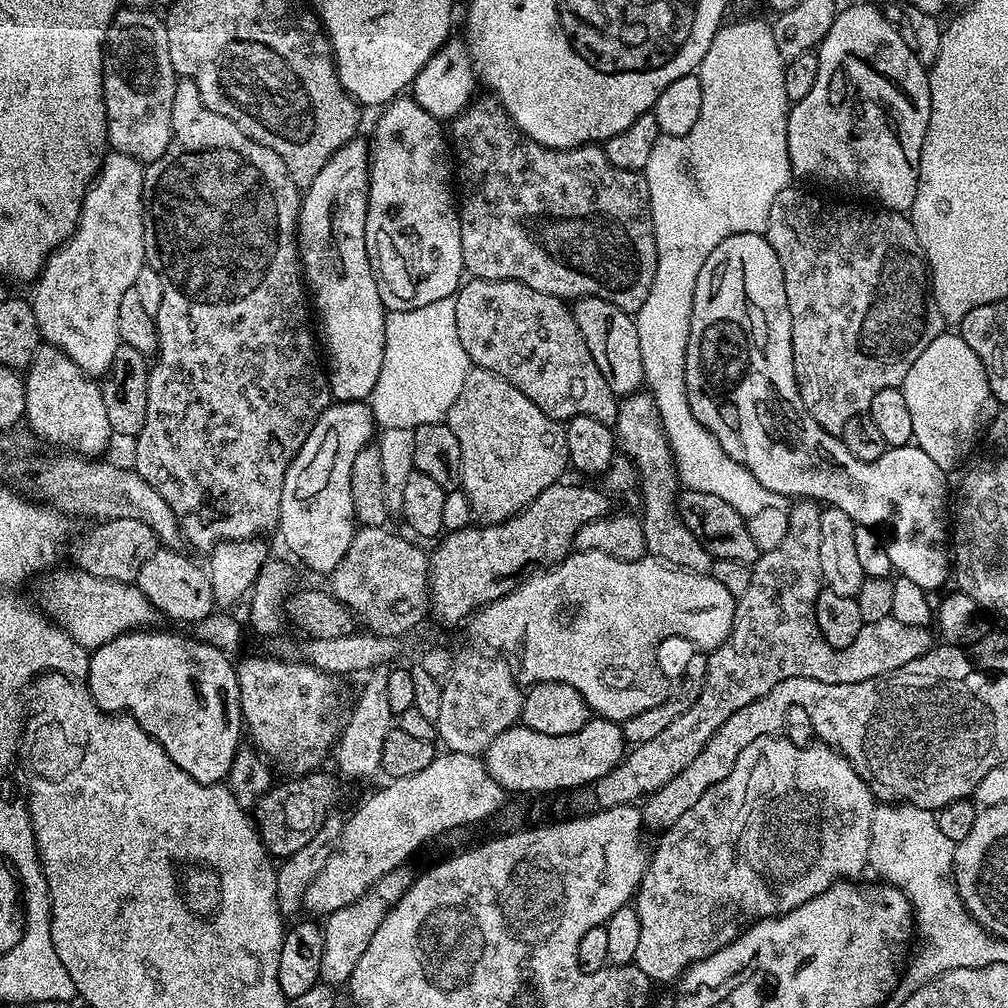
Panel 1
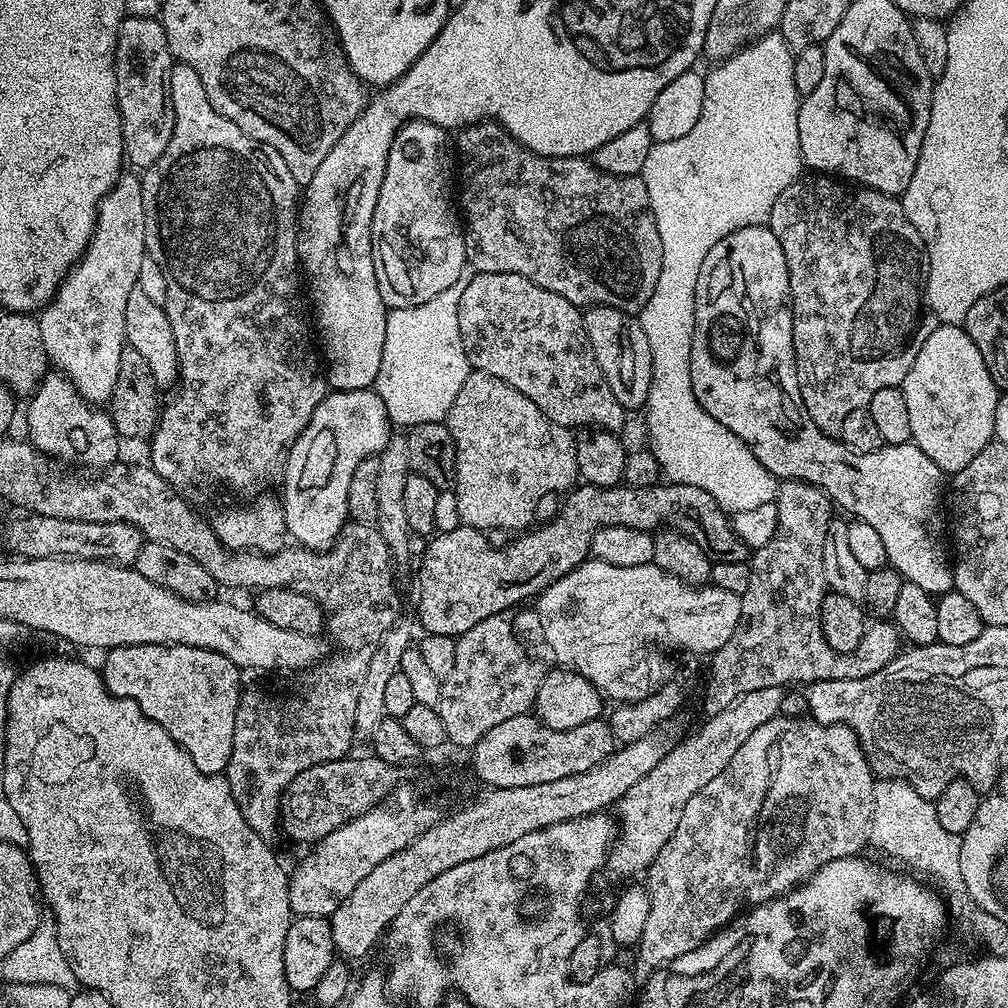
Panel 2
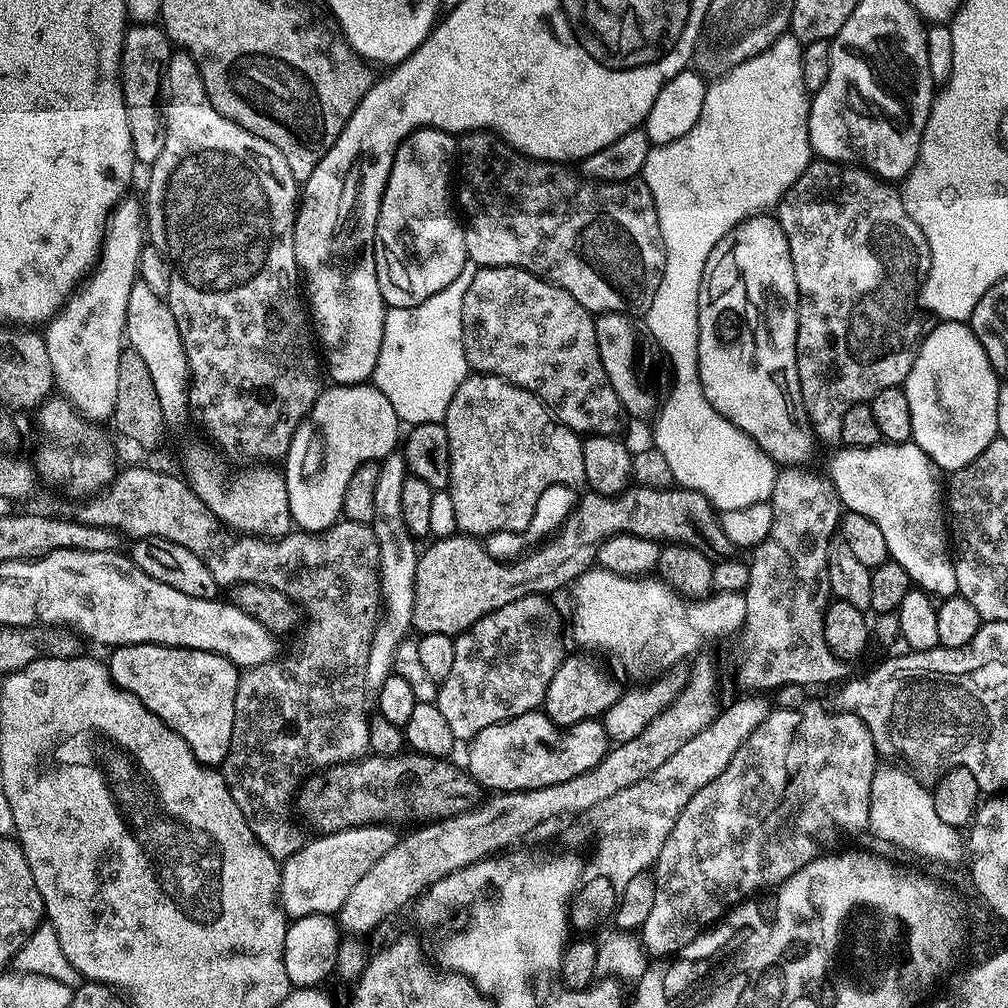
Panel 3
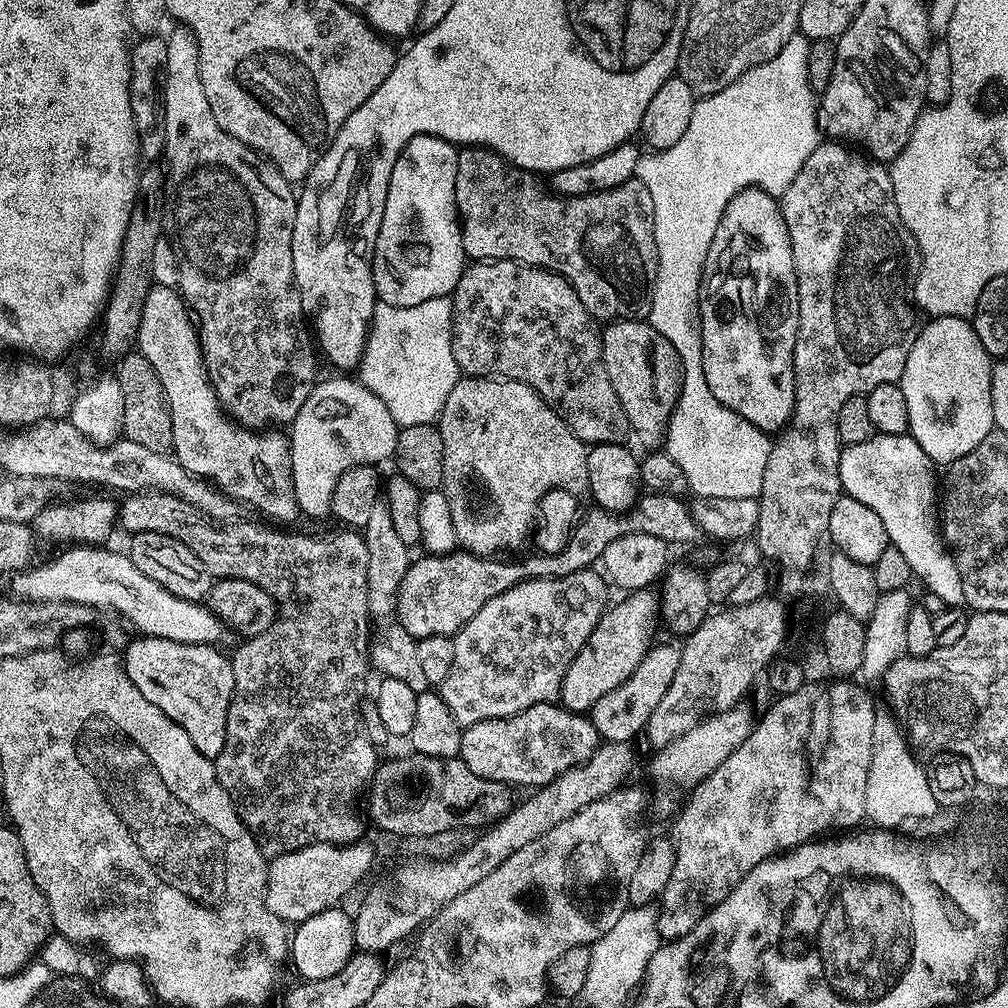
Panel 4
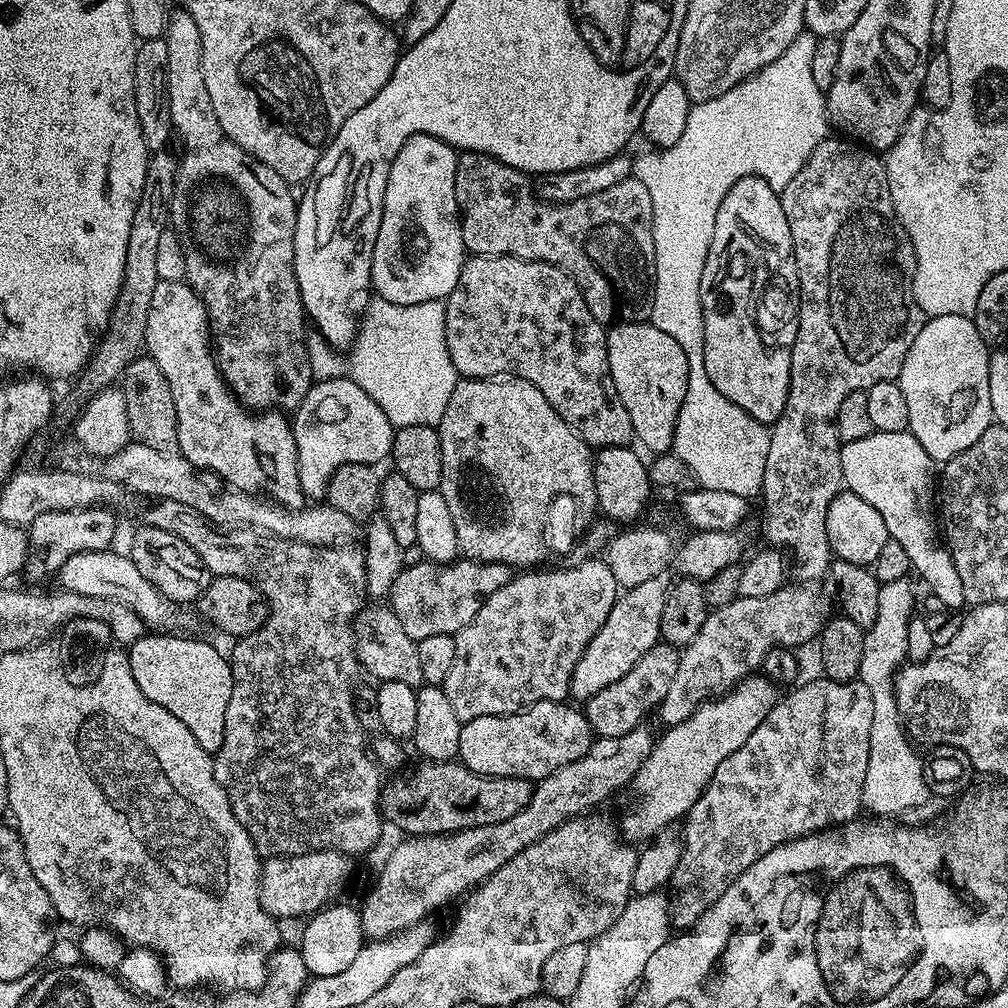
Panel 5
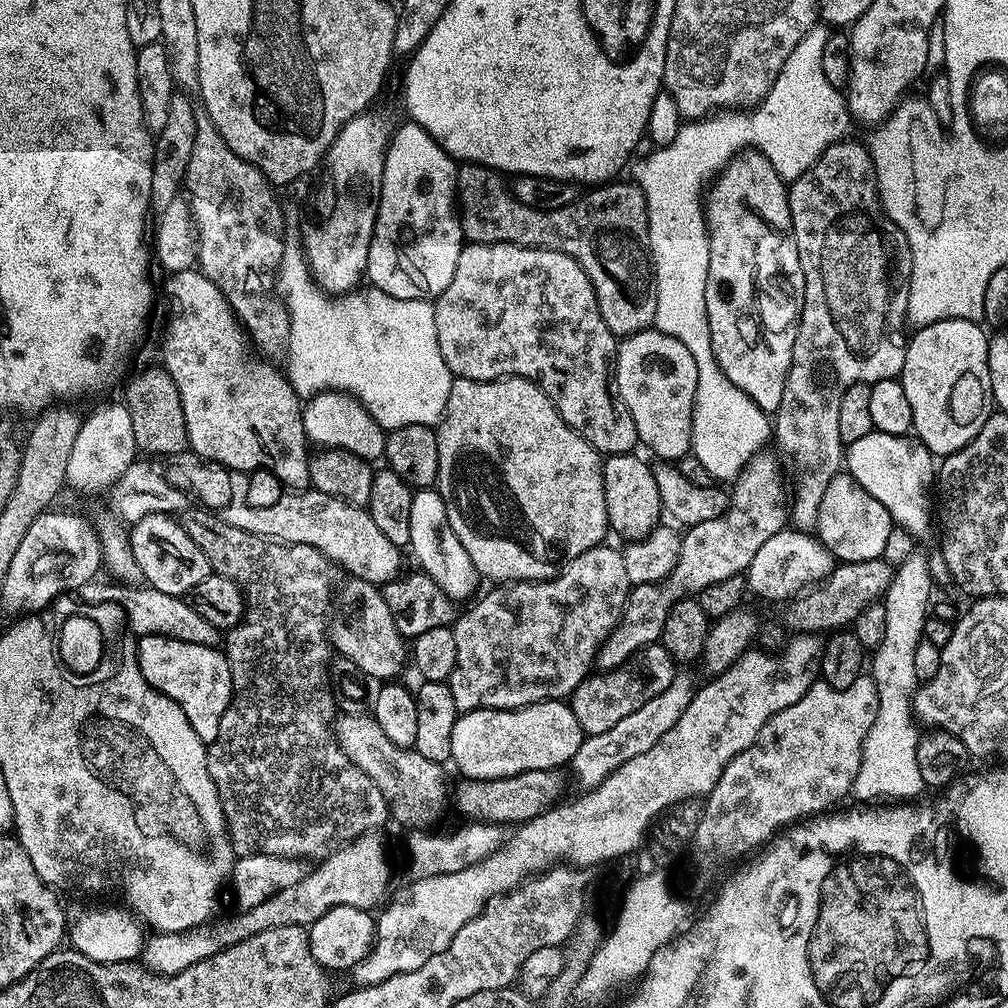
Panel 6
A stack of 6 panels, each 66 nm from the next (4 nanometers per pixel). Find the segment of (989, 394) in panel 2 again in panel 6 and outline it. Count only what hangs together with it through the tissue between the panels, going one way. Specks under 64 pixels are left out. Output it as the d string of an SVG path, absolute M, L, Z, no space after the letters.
M939 320L933 324L925 324L915 329L916 333L911 333L908 341L908 349L906 350L906 362L904 369L900 371L899 382L906 390L906 398L910 402L910 414L912 415L912 427L915 435L921 444L924 444L932 452L933 457L943 458L962 450L962 446L966 446L974 438L974 434L978 434L978 430L982 430L982 426L986 426L988 417L994 411L994 401L992 399L992 387L990 386L990 366L988 365L988 342L989 333L984 333L980 329L981 325L974 320Z

